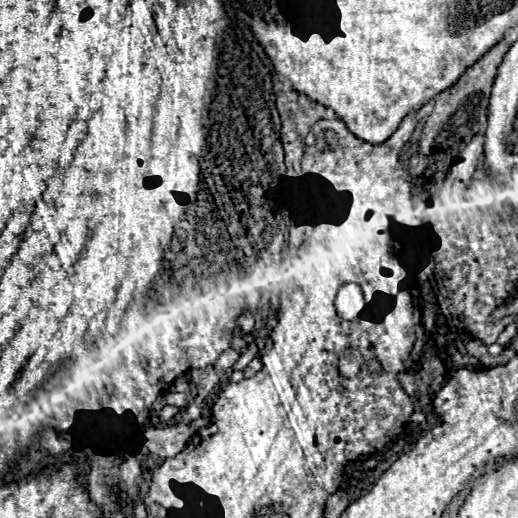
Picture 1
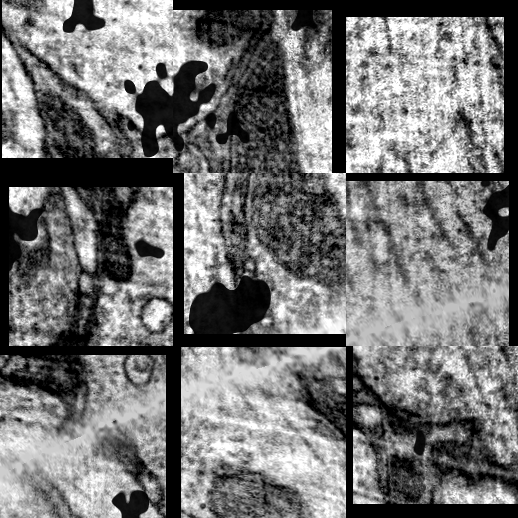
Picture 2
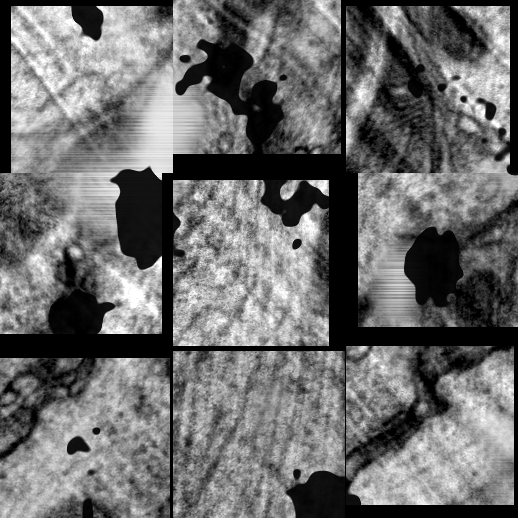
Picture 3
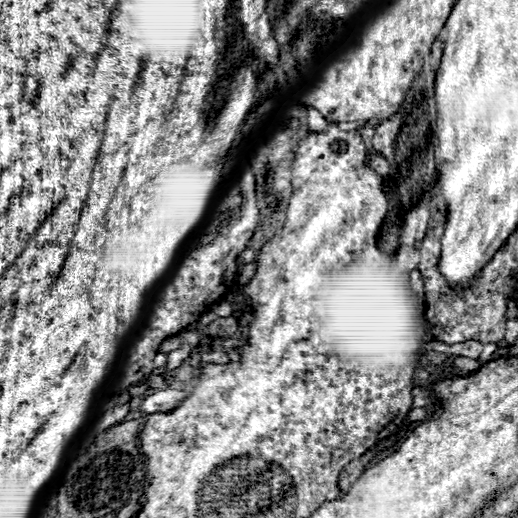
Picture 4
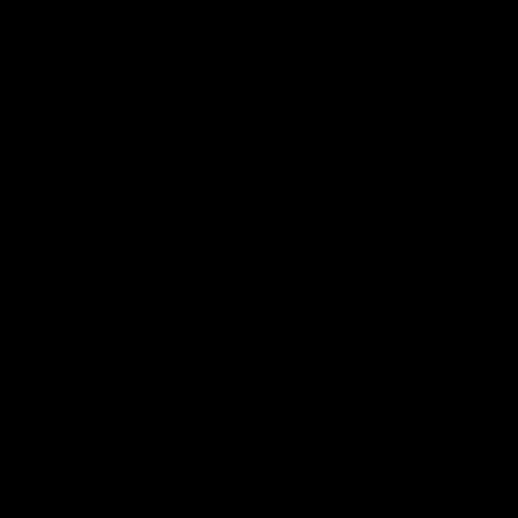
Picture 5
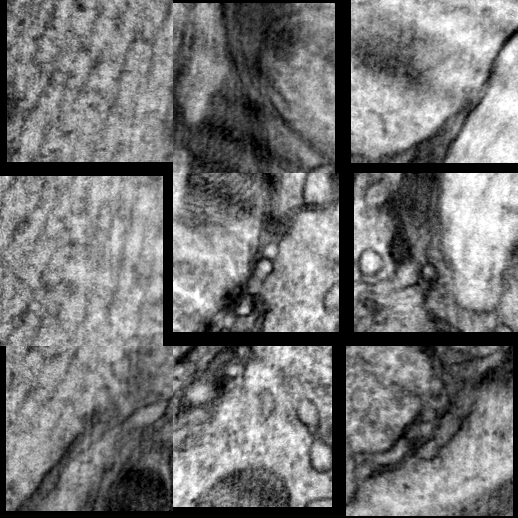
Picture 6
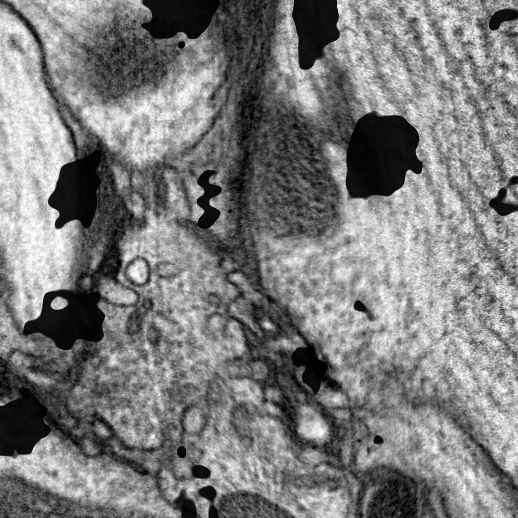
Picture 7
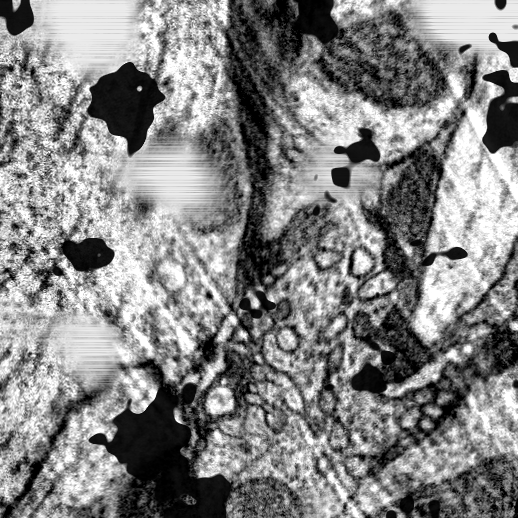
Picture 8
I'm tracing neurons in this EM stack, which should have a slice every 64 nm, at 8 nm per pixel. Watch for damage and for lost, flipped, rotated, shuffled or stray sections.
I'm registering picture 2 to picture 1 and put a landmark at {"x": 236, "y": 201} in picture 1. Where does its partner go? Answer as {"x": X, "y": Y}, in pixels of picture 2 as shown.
{"x": 292, "y": 200}

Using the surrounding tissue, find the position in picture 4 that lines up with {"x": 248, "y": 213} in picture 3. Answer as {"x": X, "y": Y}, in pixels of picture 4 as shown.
{"x": 103, "y": 208}

